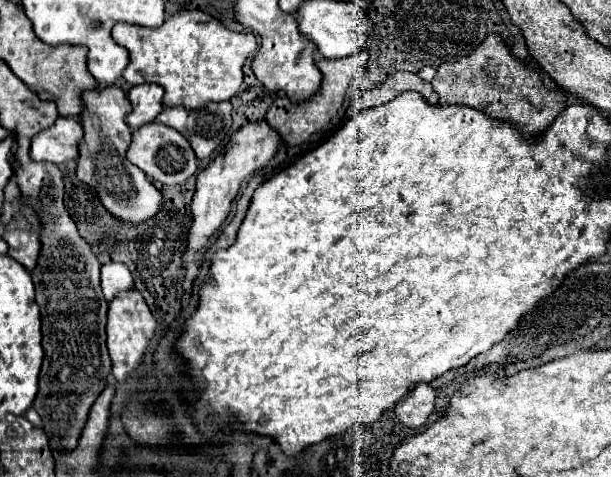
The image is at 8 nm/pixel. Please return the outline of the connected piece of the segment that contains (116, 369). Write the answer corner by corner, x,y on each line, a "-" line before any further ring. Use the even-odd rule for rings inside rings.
138,289
122,291
108,303
108,325
106,325
108,351
112,357
112,373
118,381
124,381
130,375
130,371
142,363
144,349
148,347
148,343
154,335
154,329
156,329
156,319
150,313
150,309

